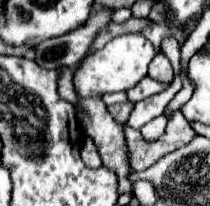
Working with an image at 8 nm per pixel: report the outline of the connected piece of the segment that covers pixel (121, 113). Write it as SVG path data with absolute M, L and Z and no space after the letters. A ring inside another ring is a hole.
M124 102L124 104L114 104L114 106L108 106L112 118L118 122L118 124L126 124L130 112L132 112L134 104L132 102Z

